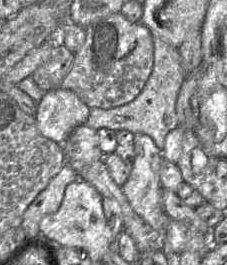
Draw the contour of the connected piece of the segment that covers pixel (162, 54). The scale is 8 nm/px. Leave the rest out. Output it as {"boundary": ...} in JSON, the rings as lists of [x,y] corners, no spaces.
{"boundary":[[[153,37],[153,42],[153,69],[139,95],[131,102],[111,109],[90,108],[85,124],[97,131],[100,128],[107,128],[115,132],[127,130],[133,134],[148,135],[162,151],[167,134],[180,126],[176,113],[176,101],[181,85],[188,75],[182,69],[177,48],[158,37]]]}

